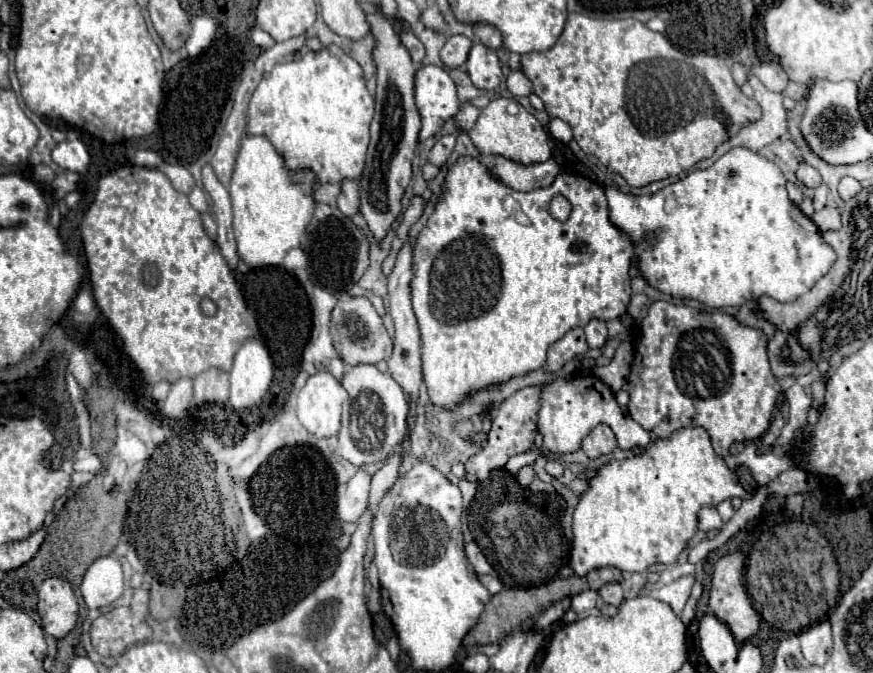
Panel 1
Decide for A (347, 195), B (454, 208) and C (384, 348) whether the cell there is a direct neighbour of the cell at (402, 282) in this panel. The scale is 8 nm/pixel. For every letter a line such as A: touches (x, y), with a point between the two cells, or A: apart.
A: apart
B: touches (415, 314)
C: touches (392, 348)

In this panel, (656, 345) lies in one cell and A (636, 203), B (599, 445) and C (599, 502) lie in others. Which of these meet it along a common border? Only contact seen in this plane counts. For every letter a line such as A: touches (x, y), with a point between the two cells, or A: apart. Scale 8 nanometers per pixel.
A: touches (716, 309)
B: apart
C: touches (695, 427)

